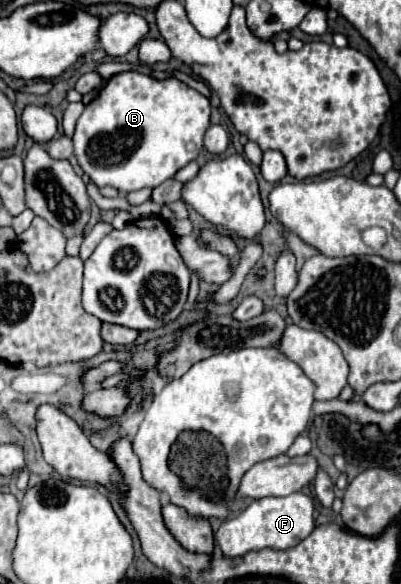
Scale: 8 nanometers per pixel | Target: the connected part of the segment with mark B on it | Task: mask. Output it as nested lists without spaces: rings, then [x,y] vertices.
[[[120,72],[106,82],[98,96],[80,114],[72,136],[74,156],[80,168],[98,188],[112,186],[120,194],[128,194],[142,188],[156,188],[164,180],[172,178],[190,160],[198,158],[198,154],[202,152],[202,138],[208,126],[210,102],[198,90],[176,78],[156,80],[140,72]]]

